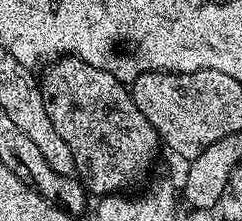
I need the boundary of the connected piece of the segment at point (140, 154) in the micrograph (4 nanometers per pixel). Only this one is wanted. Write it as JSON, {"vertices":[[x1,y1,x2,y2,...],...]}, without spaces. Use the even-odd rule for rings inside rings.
{"vertices":[[60,56,50,64,42,67,43,74,38,75,41,100,45,104,45,112,49,112,49,120,53,120,53,128,65,144,69,144,69,152,73,152,75,174,92,195,123,192,130,182,135,182,147,170,155,149,160,149,159,134,141,116,141,108,133,104,131,91,124,83,117,80,102,68,93,68,88,62,74,56]]}

